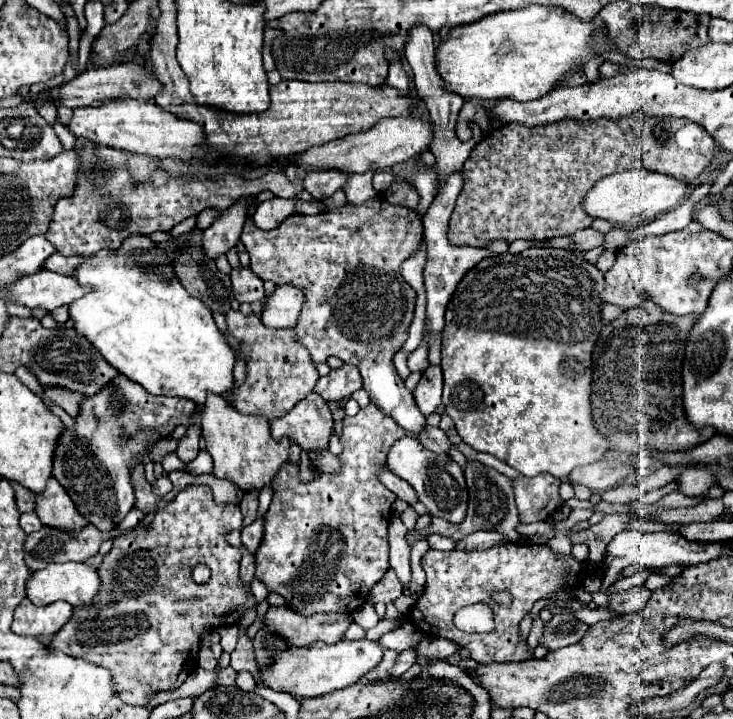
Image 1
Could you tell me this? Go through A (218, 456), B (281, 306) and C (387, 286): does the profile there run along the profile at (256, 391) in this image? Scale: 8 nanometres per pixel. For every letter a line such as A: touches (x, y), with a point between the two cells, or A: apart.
A: touches (249, 413)
B: touches (273, 327)
C: touches (304, 348)

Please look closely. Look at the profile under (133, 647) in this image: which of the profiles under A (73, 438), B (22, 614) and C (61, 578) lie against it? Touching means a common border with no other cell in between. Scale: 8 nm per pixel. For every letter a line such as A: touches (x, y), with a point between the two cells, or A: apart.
A: touches (130, 479)
B: touches (65, 622)
C: touches (98, 593)

